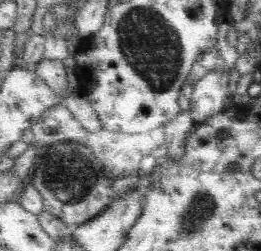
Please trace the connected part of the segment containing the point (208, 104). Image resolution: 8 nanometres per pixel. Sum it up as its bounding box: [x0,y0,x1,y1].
[191,61,236,124]

